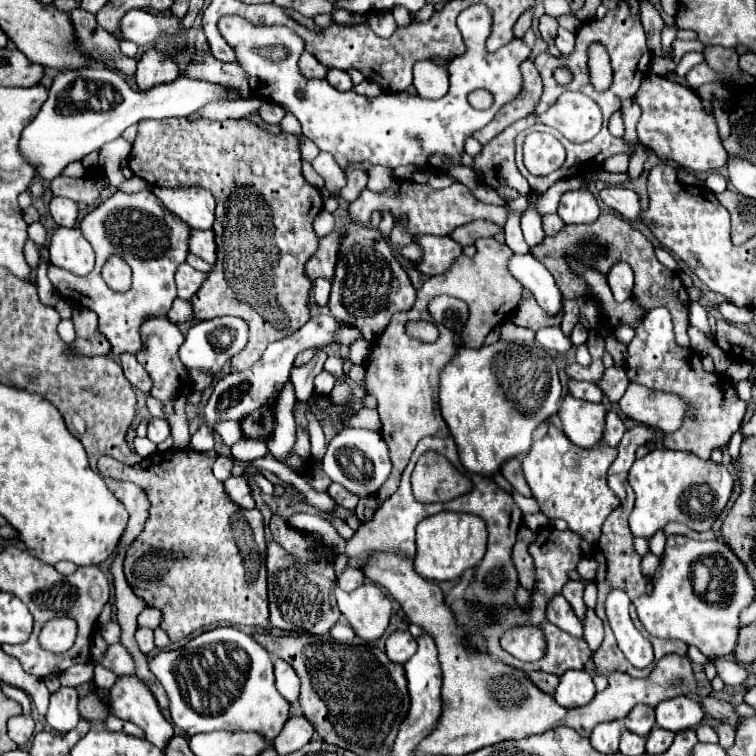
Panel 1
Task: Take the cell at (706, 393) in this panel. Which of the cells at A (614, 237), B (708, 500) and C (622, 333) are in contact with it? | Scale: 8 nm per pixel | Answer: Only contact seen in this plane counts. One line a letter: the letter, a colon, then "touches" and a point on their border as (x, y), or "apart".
A: touches (672, 324)
B: touches (689, 451)
C: touches (633, 336)

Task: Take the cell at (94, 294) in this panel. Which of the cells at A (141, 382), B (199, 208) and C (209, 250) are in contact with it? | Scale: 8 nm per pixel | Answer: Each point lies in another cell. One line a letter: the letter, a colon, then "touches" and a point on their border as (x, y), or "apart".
A: touches (127, 352)
B: touches (168, 209)
C: touches (187, 241)

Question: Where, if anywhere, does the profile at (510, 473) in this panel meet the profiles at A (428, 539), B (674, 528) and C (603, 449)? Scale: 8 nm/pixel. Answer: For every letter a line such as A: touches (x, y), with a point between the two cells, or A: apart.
A: apart
B: apart
C: touches (524, 477)

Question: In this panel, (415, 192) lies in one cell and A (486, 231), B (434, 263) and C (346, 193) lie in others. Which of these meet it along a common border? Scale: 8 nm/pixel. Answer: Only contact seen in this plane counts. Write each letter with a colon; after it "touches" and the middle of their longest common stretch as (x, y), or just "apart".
A: touches (477, 219)
B: touches (431, 234)
C: touches (357, 196)

